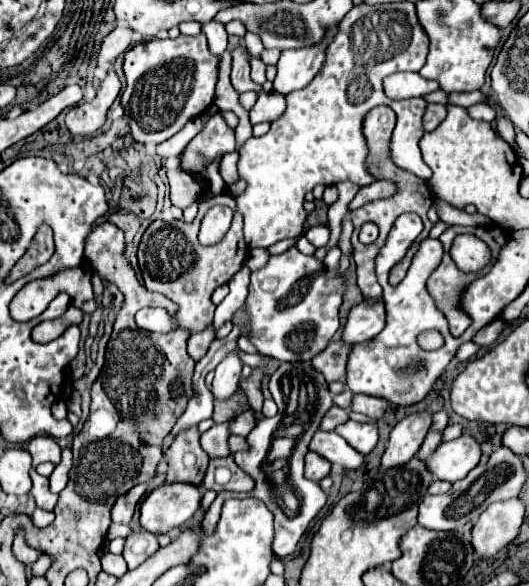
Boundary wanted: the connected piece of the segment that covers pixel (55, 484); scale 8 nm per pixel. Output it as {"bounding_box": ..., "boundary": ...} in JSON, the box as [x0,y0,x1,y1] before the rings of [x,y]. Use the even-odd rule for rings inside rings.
{"bounding_box":[51,448,73,494],"boundary":[[[65,448],[62,450],[61,462],[57,464],[55,472],[51,474],[51,492],[59,494],[67,482],[69,482],[69,472],[71,472],[71,466],[73,466],[73,458],[71,458],[71,448]]]}

